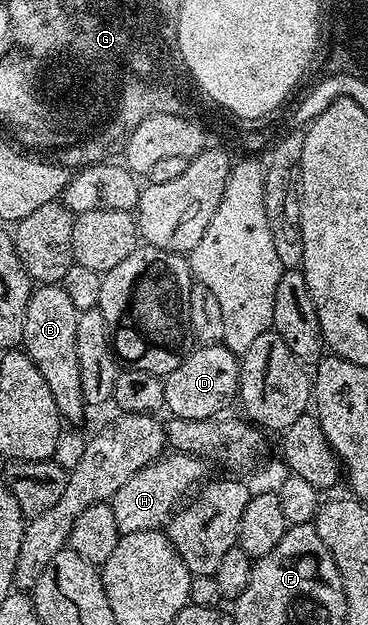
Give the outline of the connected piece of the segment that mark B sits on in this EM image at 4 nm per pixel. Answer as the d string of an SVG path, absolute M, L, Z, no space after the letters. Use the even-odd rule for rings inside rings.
M37 285L29 292L27 301L27 318L23 320L23 337L21 347L25 354L31 357L31 361L43 373L43 381L51 389L51 397L55 397L55 405L59 409L62 420L69 425L77 425L77 422L84 417L87 412L87 404L81 392L81 378L79 377L79 361L77 360L77 350L75 349L75 325L79 312L75 305L71 305L71 300L67 298L67 293L60 285Z

